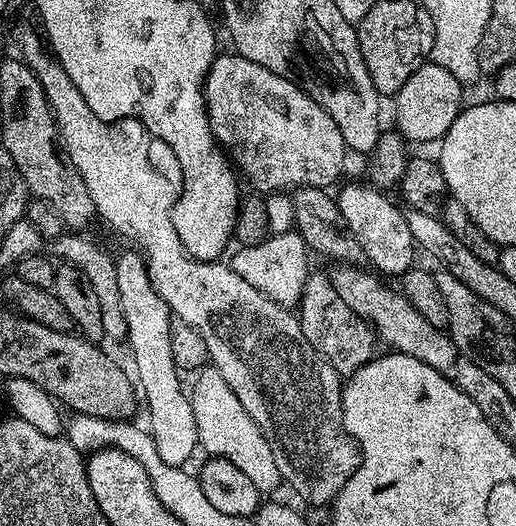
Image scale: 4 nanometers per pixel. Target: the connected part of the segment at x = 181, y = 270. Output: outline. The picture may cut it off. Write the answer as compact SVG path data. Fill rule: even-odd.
M28 31L21 37L18 55L32 70L34 77L38 77L46 93L46 101L56 118L56 133L63 154L74 165L82 181L86 181L86 189L90 189L90 201L94 201L97 216L101 220L104 218L126 242L137 247L133 248L148 267L148 282L166 301L173 316L194 325L194 329L202 333L211 366L222 373L222 381L234 389L234 395L238 401L242 401L246 413L250 413L252 420L270 441L281 480L285 484L288 482L306 502L327 508L360 464L360 448L344 430L342 376L321 359L310 341L306 341L299 318L289 308L270 301L266 293L258 293L258 289L242 281L242 277L238 277L227 262L197 259L186 250L172 220L172 183L152 164L153 136L137 119L115 123L102 121L102 117L98 117L94 109L86 105L86 97L78 93L78 85L70 81L66 69L62 69L59 61L50 54L45 40L37 35Z

